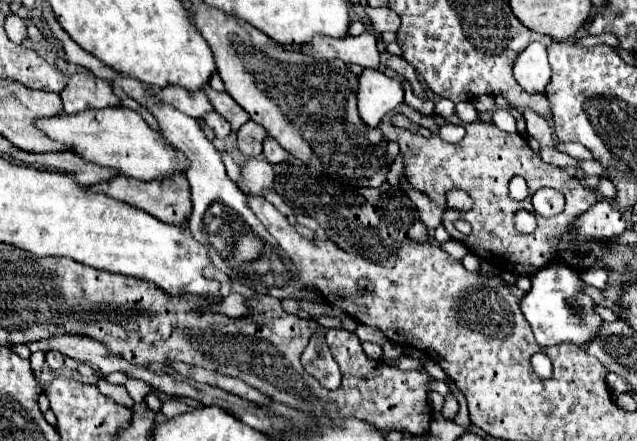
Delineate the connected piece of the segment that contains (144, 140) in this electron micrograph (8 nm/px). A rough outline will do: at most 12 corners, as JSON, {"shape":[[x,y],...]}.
{"shape":[[135,110],[37,120],[51,140],[129,178],[179,170]]}

